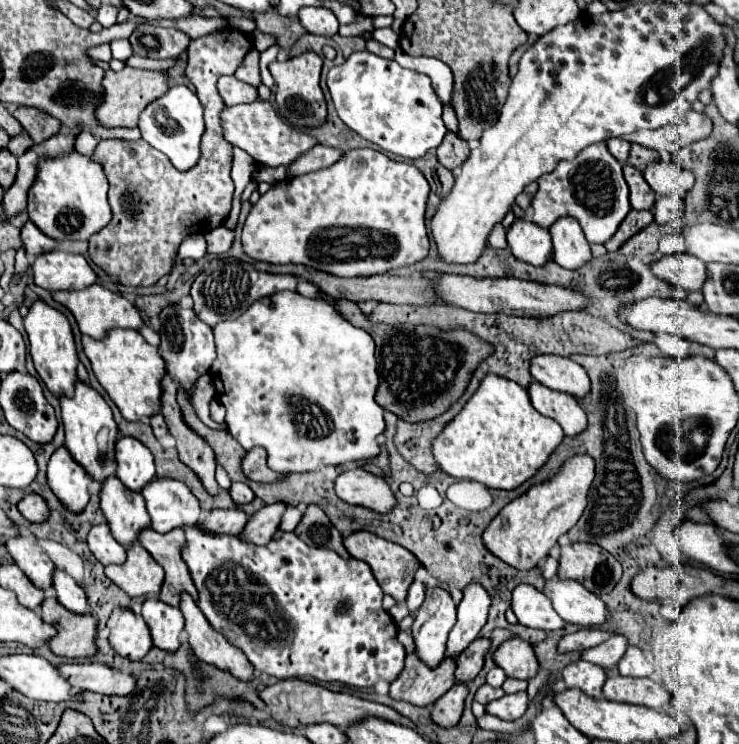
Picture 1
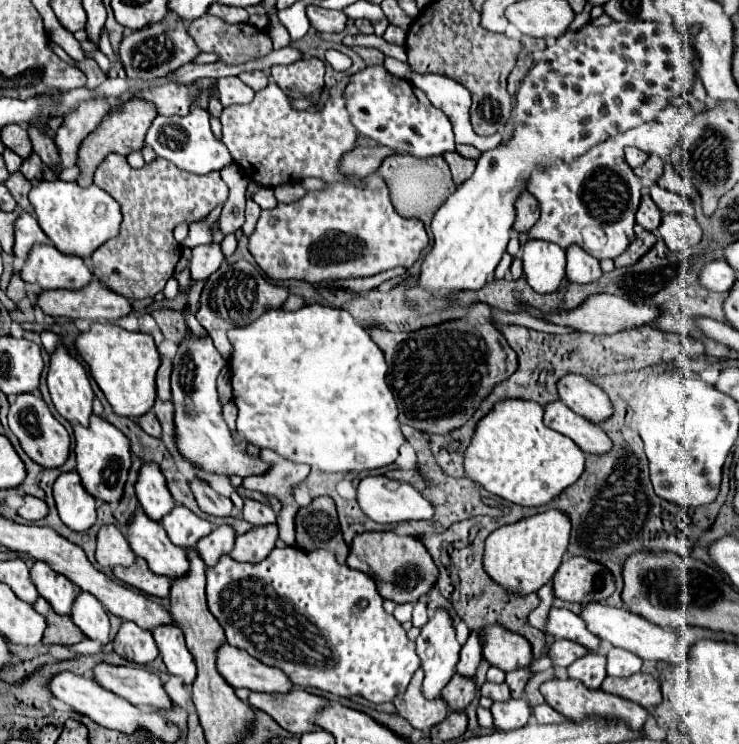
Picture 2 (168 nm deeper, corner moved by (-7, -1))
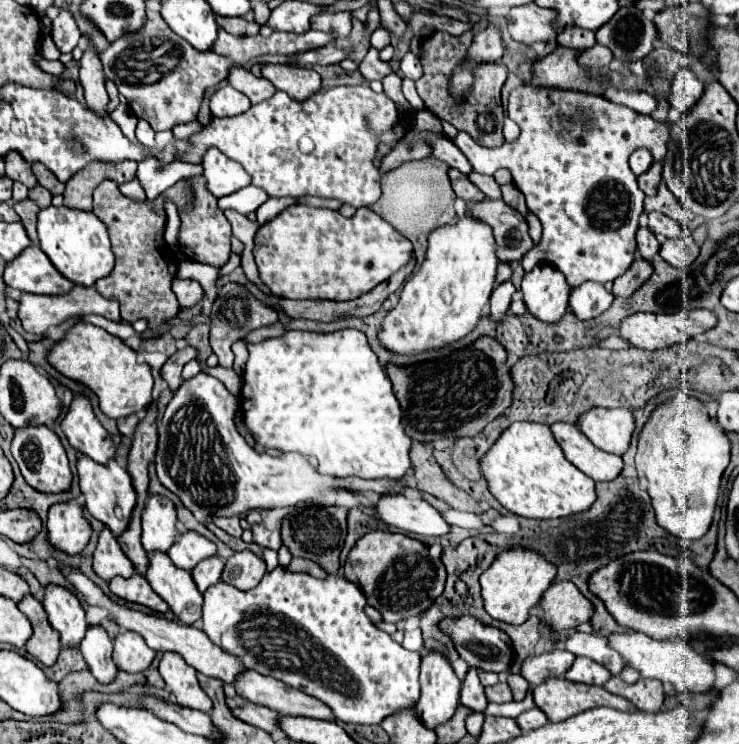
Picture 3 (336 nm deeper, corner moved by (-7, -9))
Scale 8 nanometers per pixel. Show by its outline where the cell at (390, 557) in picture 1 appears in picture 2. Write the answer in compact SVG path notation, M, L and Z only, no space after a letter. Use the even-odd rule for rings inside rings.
M379 531L379 533L361 533L353 539L351 551L347 557L347 565L351 569L363 571L371 575L377 583L379 595L383 599L391 599L393 603L415 603L423 595L431 591L439 577L439 569L433 563L431 555L427 553L425 545L417 537L397 535L393 531Z

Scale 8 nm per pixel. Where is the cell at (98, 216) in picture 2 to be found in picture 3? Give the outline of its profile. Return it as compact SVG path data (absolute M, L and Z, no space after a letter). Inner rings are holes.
M45 207L37 213L37 233L41 249L51 259L51 263L73 283L91 287L97 279L105 277L115 263L109 231L103 221L95 219L93 211L79 211L71 207Z

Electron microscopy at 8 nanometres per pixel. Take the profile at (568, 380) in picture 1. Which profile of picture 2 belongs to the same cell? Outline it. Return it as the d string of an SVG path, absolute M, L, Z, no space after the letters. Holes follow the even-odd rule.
M565 375L559 381L559 395L571 411L583 415L587 421L595 425L603 423L615 413L607 393L579 375Z

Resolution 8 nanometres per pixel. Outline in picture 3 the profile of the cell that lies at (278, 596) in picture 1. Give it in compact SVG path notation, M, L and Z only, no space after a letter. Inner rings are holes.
M277 565L273 571L265 573L265 577L261 579L261 583L257 587L253 587L251 591L237 591L237 587L231 587L229 583L215 583L211 585L205 593L203 593L203 617L201 617L201 629L209 635L209 639L221 647L223 643L223 651L235 655L241 659L241 663L247 667L247 669L253 669L261 675L271 675L295 689L301 689L317 699L321 699L327 707L331 707L331 711L335 713L335 717L339 721L345 721L345 723L363 723L363 725L375 725L375 723L381 723L387 715L395 713L397 709L403 709L403 707L409 707L411 703L417 703L419 699L419 663L421 663L421 655L415 653L415 651L407 651L401 643L393 641L393 637L381 629L375 627L375 623L365 615L363 607L367 605L367 599L365 595L359 591L359 587L351 581L347 581L345 577L333 577L333 575L327 575L325 579L317 579L309 573L295 573L295 571L289 571L287 567L283 565Z

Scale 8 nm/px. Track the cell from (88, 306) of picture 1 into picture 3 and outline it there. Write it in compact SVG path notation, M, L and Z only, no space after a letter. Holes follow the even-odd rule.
M75 285L69 293L65 295L35 295L35 293L23 293L19 299L19 319L23 323L23 329L27 333L35 333L35 335L43 335L51 325L59 325L71 317L77 315L87 315L87 313L95 313L101 315L105 319L111 321L121 321L119 315L119 303L105 299L103 295L97 293L95 287L83 287L83 285Z

